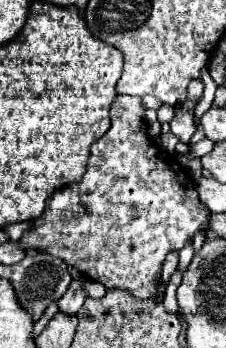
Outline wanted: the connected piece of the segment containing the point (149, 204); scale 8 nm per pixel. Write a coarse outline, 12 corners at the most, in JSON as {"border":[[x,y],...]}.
{"border":[[138,95],[18,245],[156,293],[210,211]]}

